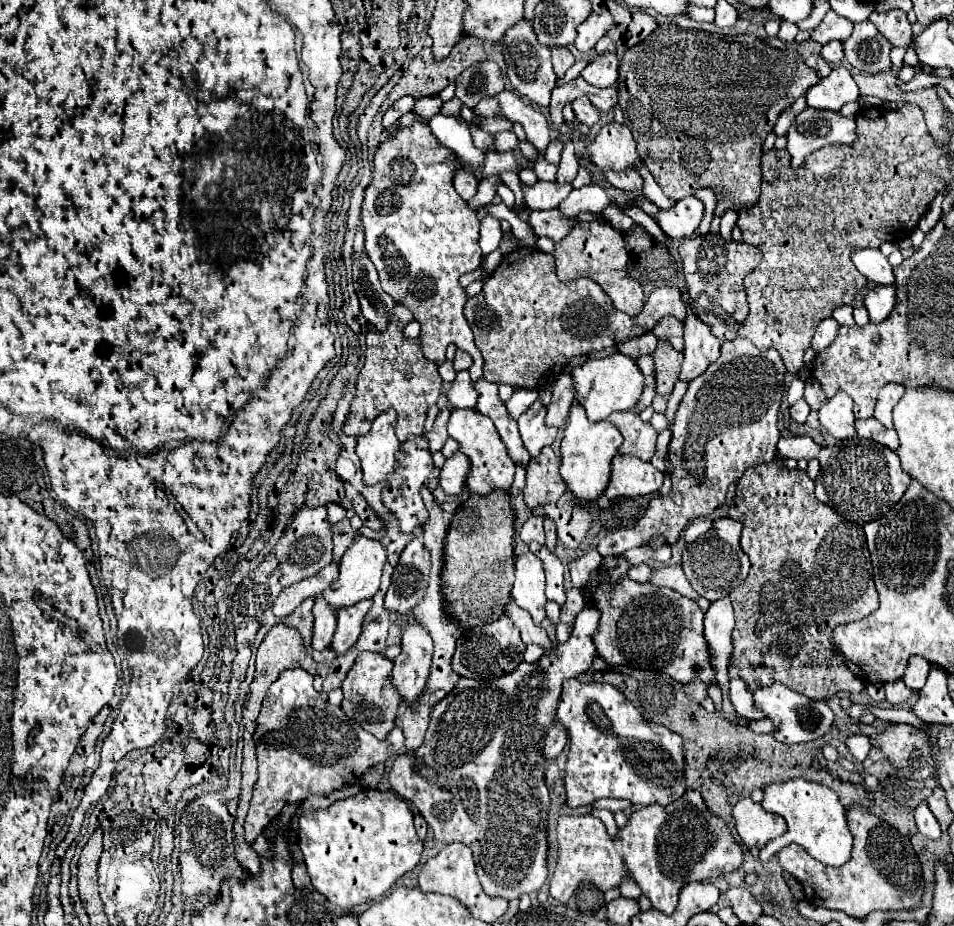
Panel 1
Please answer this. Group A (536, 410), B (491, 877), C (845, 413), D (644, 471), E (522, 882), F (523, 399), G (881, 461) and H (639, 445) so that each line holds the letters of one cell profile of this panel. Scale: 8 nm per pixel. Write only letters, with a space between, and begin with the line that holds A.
A
B E
C
D
F
G
H

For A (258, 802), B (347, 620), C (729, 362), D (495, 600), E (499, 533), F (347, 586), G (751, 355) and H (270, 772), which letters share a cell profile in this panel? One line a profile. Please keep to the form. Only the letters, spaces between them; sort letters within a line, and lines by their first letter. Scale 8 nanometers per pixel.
A H
B
C G
D E
F

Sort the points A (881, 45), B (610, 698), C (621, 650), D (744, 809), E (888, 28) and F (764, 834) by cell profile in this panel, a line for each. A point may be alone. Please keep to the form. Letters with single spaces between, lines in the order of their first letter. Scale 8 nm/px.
A
B
C
D F
E

